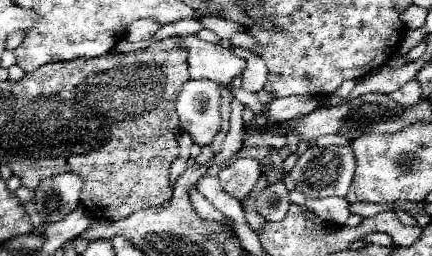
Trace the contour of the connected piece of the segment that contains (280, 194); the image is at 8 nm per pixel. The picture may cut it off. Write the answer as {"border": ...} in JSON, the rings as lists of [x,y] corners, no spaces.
{"border":[[[281,181],[265,187],[253,205],[253,208],[261,214],[265,221],[281,221],[287,214],[289,207],[288,190],[285,183],[281,183]]]}

